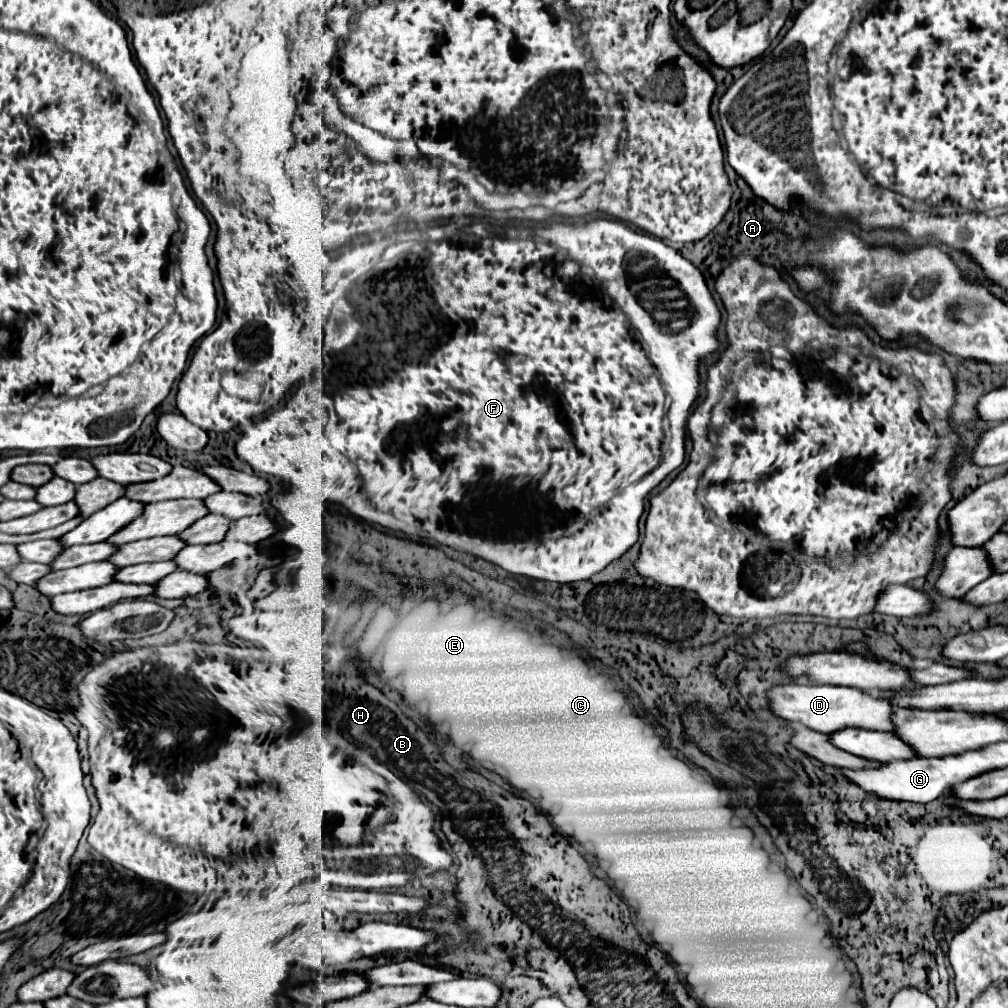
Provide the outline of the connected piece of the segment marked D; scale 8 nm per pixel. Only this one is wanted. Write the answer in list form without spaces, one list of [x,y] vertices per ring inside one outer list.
[[[776,685],[768,693],[770,711],[778,715],[784,721],[790,721],[794,725],[804,725],[818,733],[834,733],[844,727],[860,727],[870,731],[892,732],[890,713],[892,705],[886,699],[864,695],[864,691],[852,689],[852,687],[834,687],[834,685]]]

